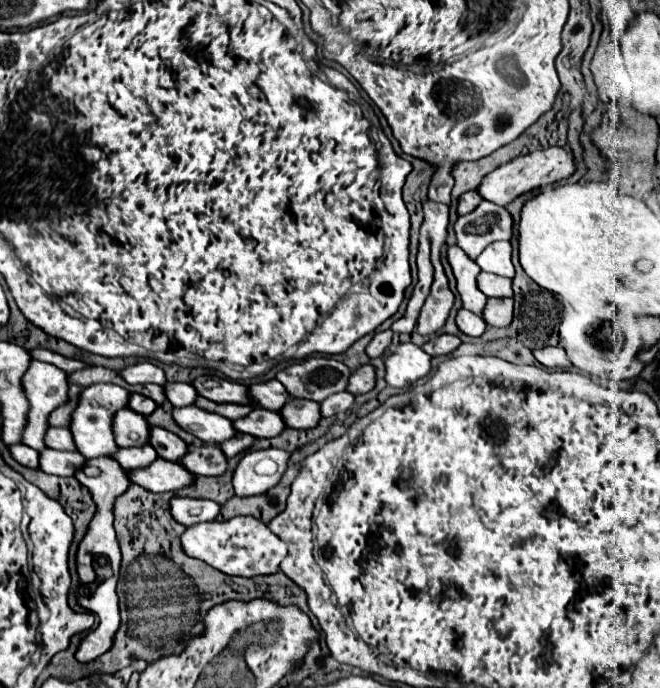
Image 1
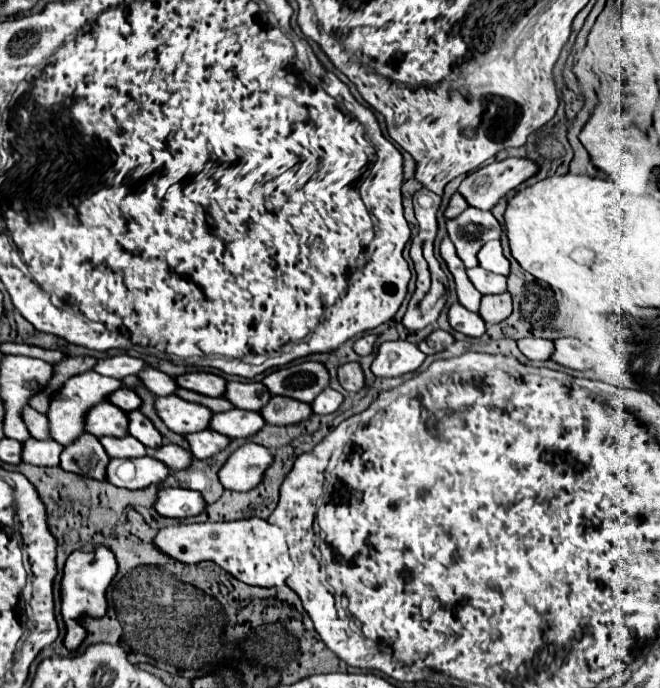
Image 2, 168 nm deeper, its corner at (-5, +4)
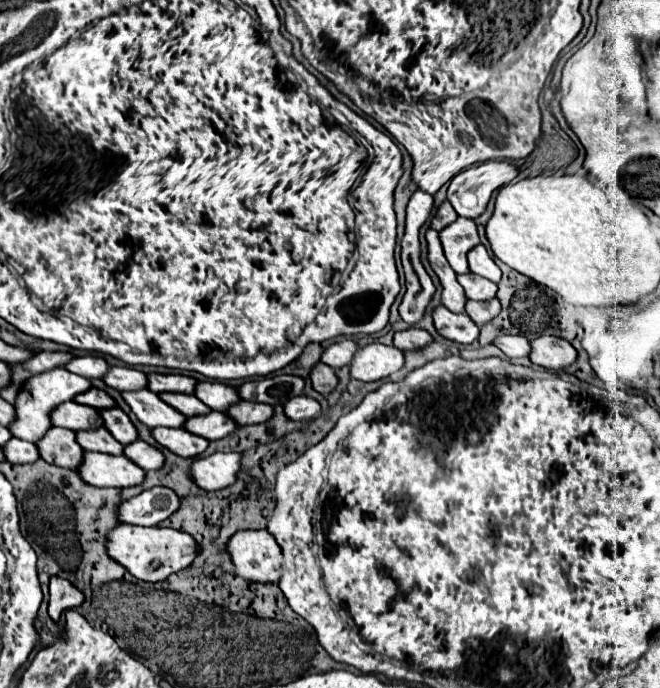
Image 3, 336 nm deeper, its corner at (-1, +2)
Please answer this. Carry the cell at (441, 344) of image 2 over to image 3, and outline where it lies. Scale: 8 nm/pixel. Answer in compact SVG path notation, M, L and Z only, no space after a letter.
M408 328L404 332L394 334L394 346L400 350L422 350L428 344L432 344L432 336L422 328Z

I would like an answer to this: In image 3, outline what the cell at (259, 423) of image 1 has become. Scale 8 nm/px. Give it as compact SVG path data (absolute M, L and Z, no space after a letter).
M210 412L204 416L188 418L184 428L196 436L206 438L206 440L220 440L220 438L230 436L238 428L238 424L222 412Z

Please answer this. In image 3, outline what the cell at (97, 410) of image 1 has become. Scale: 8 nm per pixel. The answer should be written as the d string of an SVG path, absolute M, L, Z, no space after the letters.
M54 368L46 374L34 376L30 382L26 382L24 390L18 394L18 402L14 404L14 408L18 410L18 422L14 422L14 426L10 426L10 432L20 440L38 442L52 428L52 420L50 420L52 410L56 410L58 404L62 404L66 400L74 400L78 396L78 392L86 392L90 388L92 388L92 384L88 378L72 374L66 368Z

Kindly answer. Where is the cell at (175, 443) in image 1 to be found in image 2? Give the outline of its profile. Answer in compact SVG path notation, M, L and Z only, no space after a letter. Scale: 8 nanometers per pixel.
M128 412L128 434L134 436L136 440L140 440L146 448L158 448L162 444L162 436L160 432L152 426L152 422L140 412Z

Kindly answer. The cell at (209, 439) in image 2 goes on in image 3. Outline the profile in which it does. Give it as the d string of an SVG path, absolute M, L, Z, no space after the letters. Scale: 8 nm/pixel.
M154 428L152 434L162 446L182 458L196 458L208 448L206 438L198 438L196 434L190 434L184 428Z

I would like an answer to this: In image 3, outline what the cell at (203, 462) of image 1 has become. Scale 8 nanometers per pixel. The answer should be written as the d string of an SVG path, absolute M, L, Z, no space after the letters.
M142 440L128 444L124 448L124 456L130 458L134 464L138 464L144 470L160 470L164 466L164 454L158 448Z

